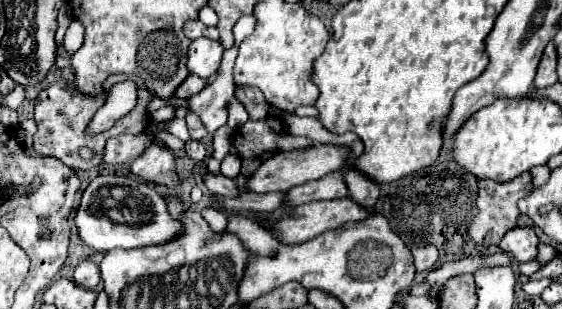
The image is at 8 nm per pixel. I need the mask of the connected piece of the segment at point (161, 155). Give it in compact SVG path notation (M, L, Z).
M150 145L132 165L130 171L142 181L162 183L168 187L178 185L178 173L174 165L174 151L162 145Z

